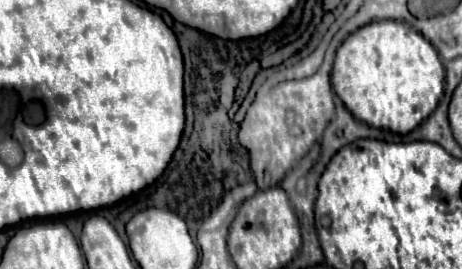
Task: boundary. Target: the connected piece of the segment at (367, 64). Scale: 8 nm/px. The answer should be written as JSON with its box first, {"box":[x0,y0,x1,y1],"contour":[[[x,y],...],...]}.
{"box":[332,19,444,135],"contour":[[[382,19],[356,29],[342,41],[334,57],[332,85],[336,95],[344,101],[344,105],[350,109],[350,113],[356,119],[372,127],[380,127],[404,135],[410,133],[414,127],[418,127],[436,109],[444,93],[444,65],[436,49],[422,33],[414,31],[408,23]]]}

